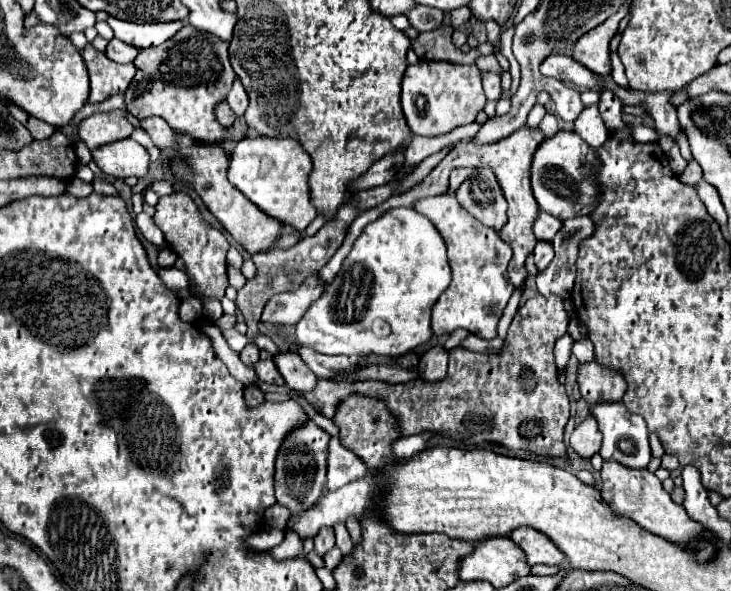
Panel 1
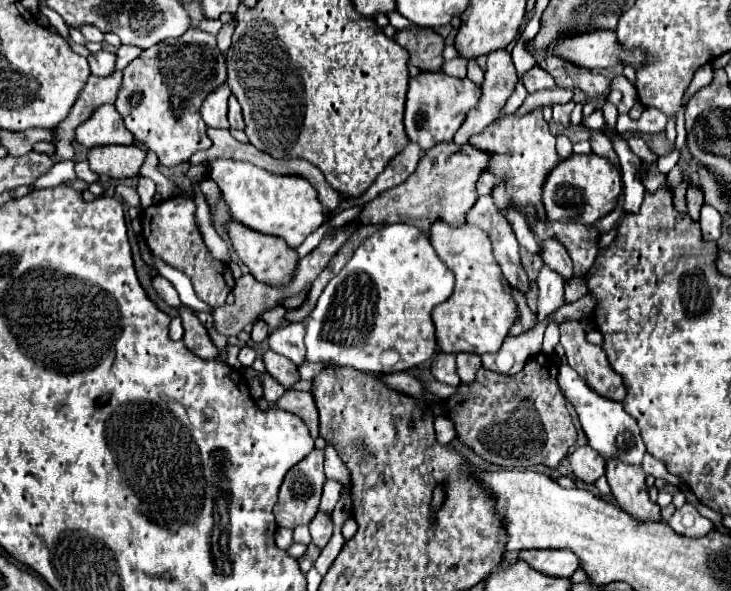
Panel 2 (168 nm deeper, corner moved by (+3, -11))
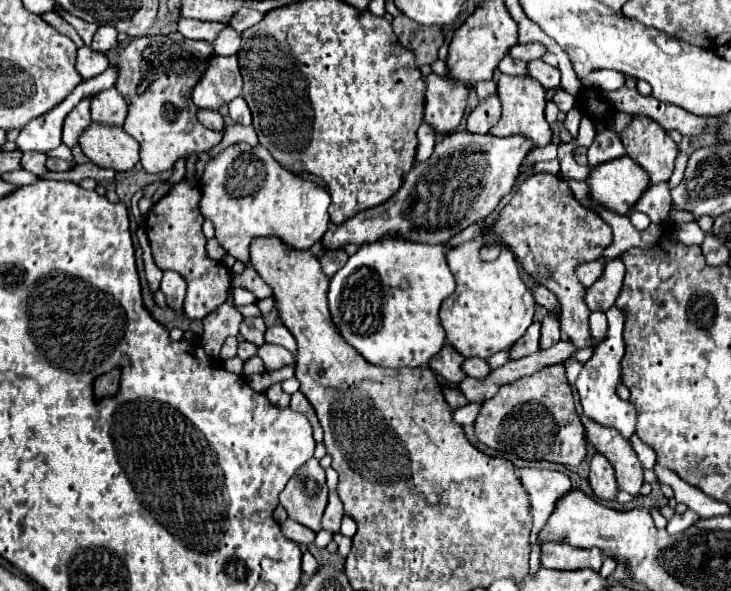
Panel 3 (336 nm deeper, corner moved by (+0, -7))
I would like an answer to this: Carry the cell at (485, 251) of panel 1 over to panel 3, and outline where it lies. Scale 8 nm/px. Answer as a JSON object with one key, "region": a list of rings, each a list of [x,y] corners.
{"region":[[[493,232],[463,242],[461,246],[447,250],[447,262],[455,276],[455,292],[441,304],[441,326],[447,332],[447,342],[455,346],[465,358],[479,356],[489,358],[491,354],[513,346],[533,322],[535,300],[529,286],[519,274],[519,266],[511,250],[501,248],[501,254],[487,262],[481,258],[483,248],[495,248],[499,240]]]}

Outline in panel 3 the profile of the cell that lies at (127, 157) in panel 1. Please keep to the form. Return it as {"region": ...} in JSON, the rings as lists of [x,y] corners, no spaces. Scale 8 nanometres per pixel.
{"region":[[[91,124],[79,138],[85,156],[99,168],[131,170],[139,162],[139,142],[123,128]]]}

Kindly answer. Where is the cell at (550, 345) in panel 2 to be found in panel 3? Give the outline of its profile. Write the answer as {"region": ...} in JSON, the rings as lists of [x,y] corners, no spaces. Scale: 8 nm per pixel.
{"region":[[[667,182],[649,187],[643,192],[641,202],[645,202],[645,204],[639,204],[639,202],[637,202],[637,204],[627,212],[627,216],[631,216],[633,212],[640,210],[640,212],[650,216],[652,223],[663,222],[663,220],[669,216],[669,210],[671,210],[671,204],[673,204]]]}

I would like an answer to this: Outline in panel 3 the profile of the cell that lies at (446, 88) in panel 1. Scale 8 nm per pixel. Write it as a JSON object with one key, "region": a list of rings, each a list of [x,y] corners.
{"region":[[[431,72],[425,76],[423,122],[429,124],[437,136],[447,136],[457,130],[467,108],[469,92],[471,86]]]}

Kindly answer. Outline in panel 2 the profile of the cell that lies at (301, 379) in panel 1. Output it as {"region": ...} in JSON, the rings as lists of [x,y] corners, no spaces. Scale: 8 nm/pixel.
{"region":[[[268,350],[262,360],[266,364],[268,374],[272,378],[276,378],[280,384],[284,384],[286,388],[290,388],[298,380],[298,366],[292,364],[286,356],[280,356],[280,354]]]}

